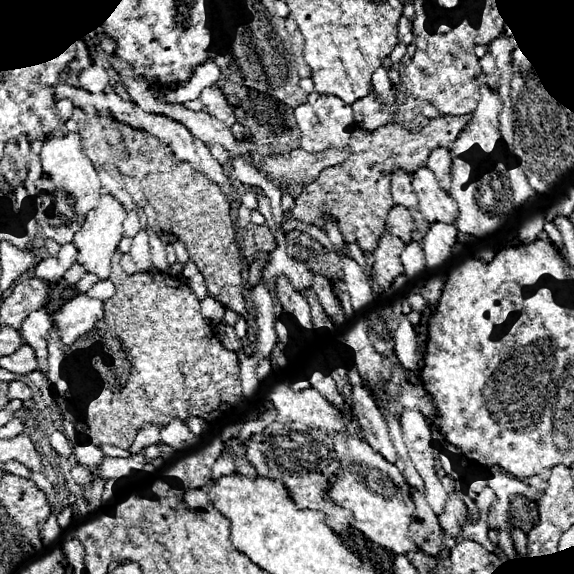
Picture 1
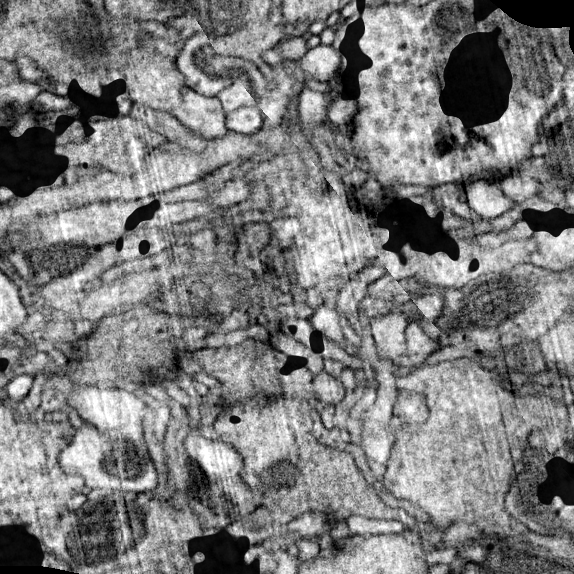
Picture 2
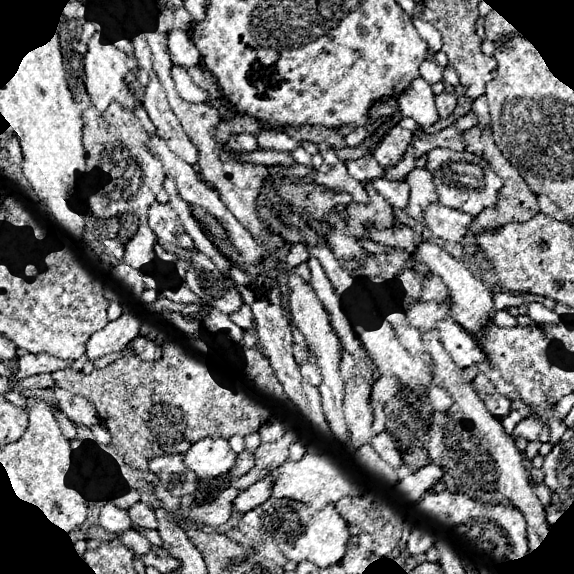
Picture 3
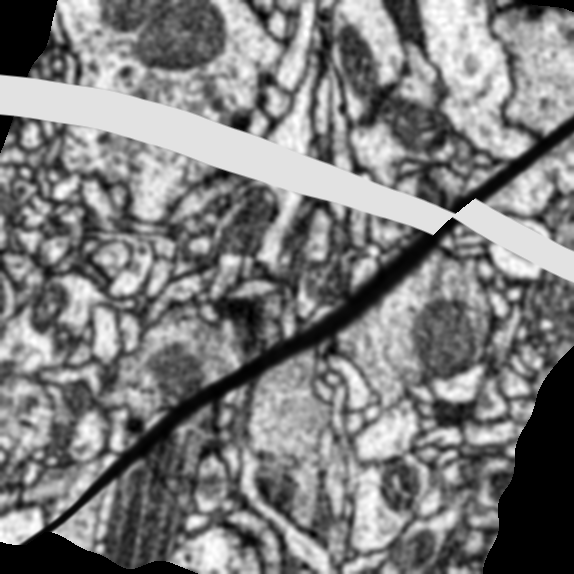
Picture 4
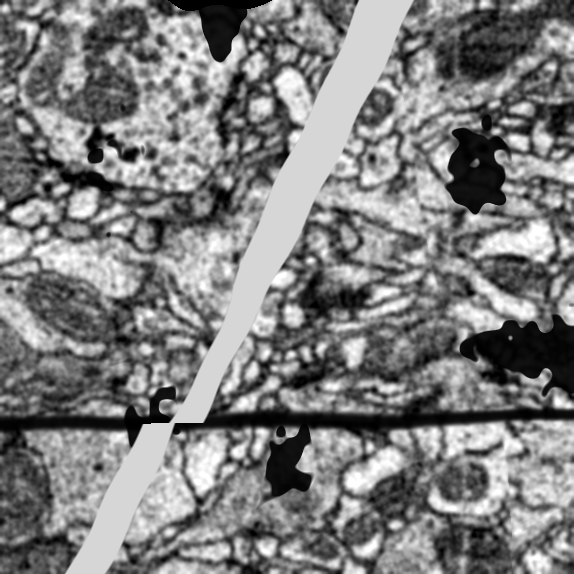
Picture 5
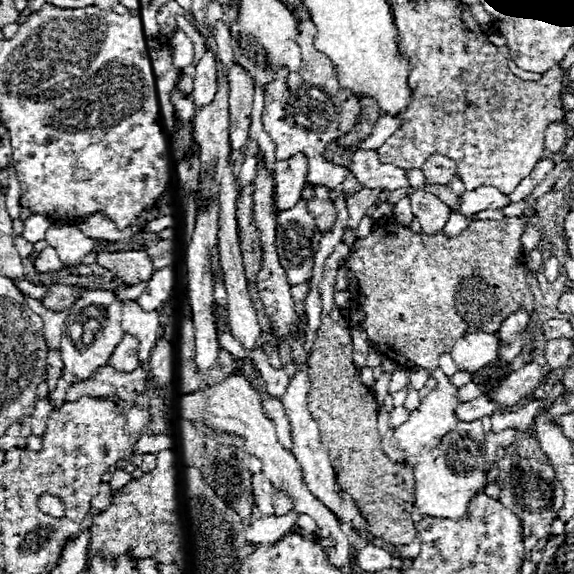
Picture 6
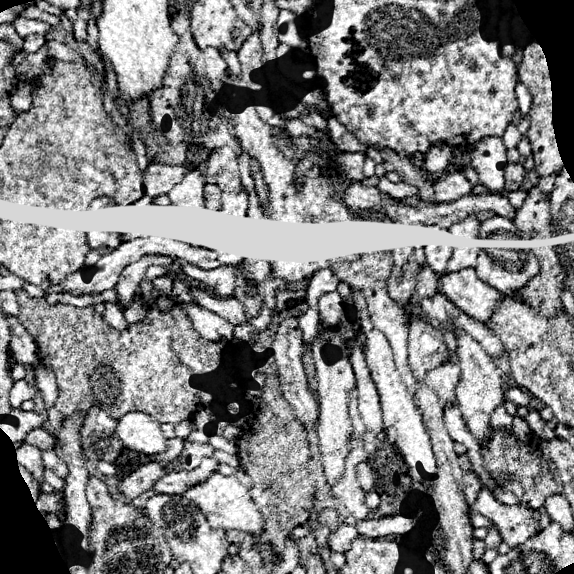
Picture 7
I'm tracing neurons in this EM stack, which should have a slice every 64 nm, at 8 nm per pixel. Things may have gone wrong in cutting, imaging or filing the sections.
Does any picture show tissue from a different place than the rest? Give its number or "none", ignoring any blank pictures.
none

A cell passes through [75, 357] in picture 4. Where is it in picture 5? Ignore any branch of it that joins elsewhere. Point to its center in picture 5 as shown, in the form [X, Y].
[380, 163]

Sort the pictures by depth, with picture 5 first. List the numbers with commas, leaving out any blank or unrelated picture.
5, 2, 7, 3, 6, 1, 4

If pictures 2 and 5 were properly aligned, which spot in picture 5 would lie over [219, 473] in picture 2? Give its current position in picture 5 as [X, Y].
[358, 496]

